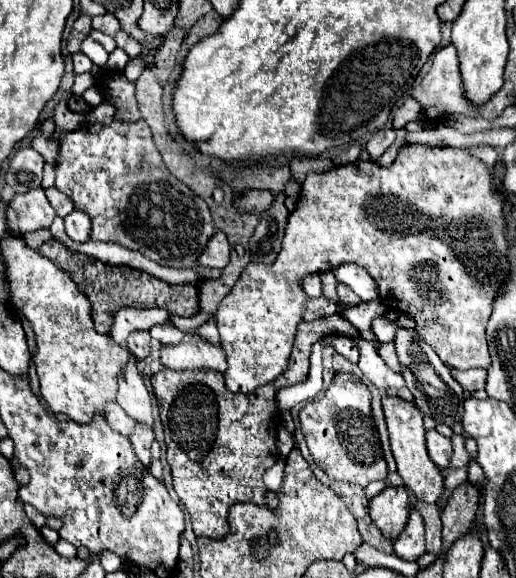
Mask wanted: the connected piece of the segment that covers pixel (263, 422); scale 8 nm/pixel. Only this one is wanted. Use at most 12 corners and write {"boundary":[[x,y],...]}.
{"boundary":[[340,314],[296,334],[284,374],[252,394],[212,370],[152,376],[174,490],[196,536],[232,504],[266,506],[274,394],[308,378]]}

